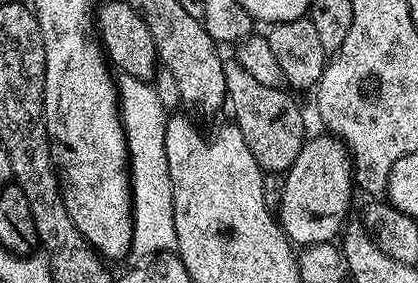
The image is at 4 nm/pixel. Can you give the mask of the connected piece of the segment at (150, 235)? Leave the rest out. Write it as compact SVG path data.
M123 76L118 82L120 119L128 141L130 181L132 183L131 253L155 256L176 248L174 232L174 196L170 184L170 164L166 164L166 124L169 111L162 108L158 92L151 81Z

